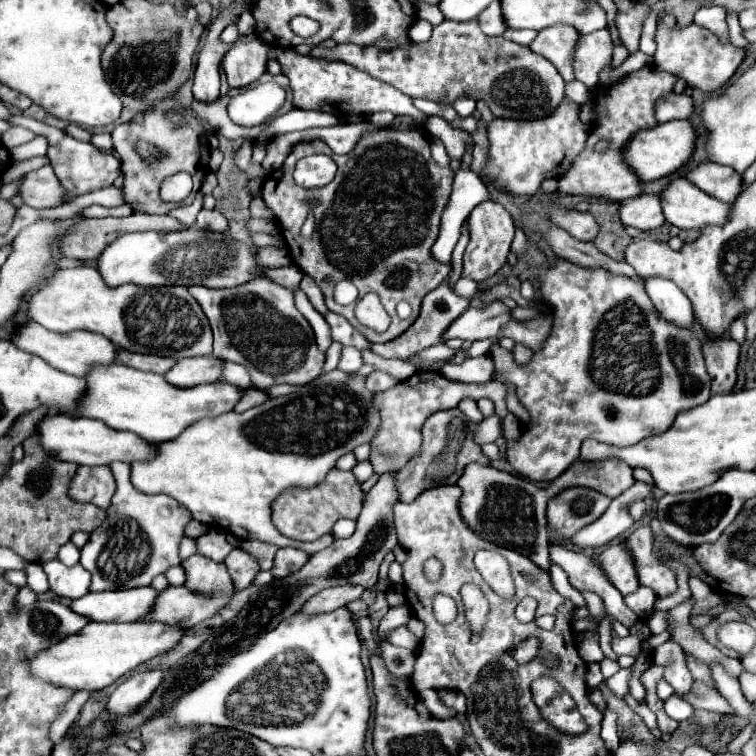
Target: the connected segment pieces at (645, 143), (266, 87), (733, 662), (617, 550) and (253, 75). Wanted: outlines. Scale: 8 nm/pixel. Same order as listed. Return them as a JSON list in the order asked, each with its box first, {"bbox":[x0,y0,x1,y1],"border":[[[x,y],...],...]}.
[{"bbox":[622,119,696,181],"border":[[[686,119],[684,121],[668,121],[668,123],[660,123],[652,129],[640,129],[638,133],[634,133],[630,143],[624,147],[622,159],[636,173],[638,179],[654,181],[664,175],[670,175],[680,165],[684,165],[688,161],[688,157],[692,155],[694,141],[696,141],[696,133]]]},{"bbox":[228,83,284,127],"border":[[[270,83],[250,87],[240,95],[232,97],[228,105],[230,119],[238,125],[252,127],[266,123],[284,103],[284,93],[280,87],[270,87]]]},{"bbox":[666,599,742,677],"border":[[[692,599],[674,607],[672,611],[668,611],[666,619],[668,619],[668,629],[670,629],[670,639],[680,643],[684,647],[684,651],[696,655],[704,663],[722,661],[722,665],[726,665],[728,673],[738,677],[742,673],[742,663],[738,659],[730,659],[730,657],[722,655],[716,647],[712,647],[700,635],[700,629],[690,625],[690,609],[692,609]]]},{"bbox":[598,543,640,595],"border":[[[622,543],[604,549],[598,555],[598,563],[600,563],[600,569],[604,571],[604,575],[608,577],[608,581],[622,595],[630,595],[640,587],[640,583],[636,579],[636,569],[634,569],[632,557],[628,555],[628,551]]]},{"bbox":[222,37,270,89],"border":[[[254,37],[252,41],[238,39],[222,59],[222,69],[228,77],[228,85],[242,89],[258,81],[260,75],[266,73],[268,49],[270,47],[258,37]]]}]

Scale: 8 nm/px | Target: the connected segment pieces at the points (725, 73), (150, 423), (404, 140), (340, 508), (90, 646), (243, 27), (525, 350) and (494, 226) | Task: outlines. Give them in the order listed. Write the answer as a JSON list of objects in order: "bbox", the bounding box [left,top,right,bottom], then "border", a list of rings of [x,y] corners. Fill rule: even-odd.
[{"bbox":[654,15,744,93],"border":[[[670,15],[668,19],[662,19],[658,23],[655,42],[658,43],[658,49],[654,53],[654,65],[660,71],[668,71],[682,77],[688,85],[698,87],[704,93],[718,91],[734,75],[734,71],[744,59],[744,49],[738,49],[734,45],[720,45],[718,39],[700,25],[676,29],[676,19],[672,19]]]},{"bbox":[70,363,242,443],"border":[[[120,363],[90,367],[84,377],[86,391],[70,409],[72,417],[90,417],[104,421],[116,431],[132,431],[148,443],[162,443],[176,439],[190,423],[202,417],[216,417],[232,411],[242,391],[226,381],[212,385],[198,385],[192,389],[172,387],[162,375],[144,373]]]},{"bbox":[262,127,454,343],"border":[[[384,127],[384,129],[378,129],[378,131],[376,129],[366,131],[364,137],[358,139],[356,147],[348,155],[332,153],[332,149],[318,139],[310,141],[310,143],[298,143],[292,149],[292,153],[286,157],[282,169],[272,171],[272,175],[268,175],[264,179],[262,199],[264,199],[266,207],[270,207],[274,211],[274,217],[276,217],[278,225],[282,227],[280,233],[286,241],[286,247],[288,247],[288,253],[290,253],[294,265],[298,265],[306,275],[310,275],[318,283],[318,287],[322,289],[324,299],[326,299],[326,307],[332,313],[338,313],[338,315],[346,317],[352,327],[356,327],[360,333],[366,335],[368,341],[384,343],[384,341],[390,341],[390,339],[402,335],[414,323],[414,319],[418,317],[418,311],[420,311],[422,297],[428,291],[436,289],[444,281],[444,277],[452,271],[450,265],[438,265],[430,257],[430,247],[440,233],[440,215],[442,215],[442,211],[444,211],[444,207],[448,205],[448,199],[450,199],[452,179],[454,179],[454,171],[450,167],[438,165],[432,159],[432,155],[430,155],[430,135],[426,135],[424,129],[398,131],[398,129]],[[314,153],[330,155],[334,159],[334,163],[338,165],[338,171],[336,171],[334,181],[328,183],[326,187],[304,189],[300,185],[296,185],[294,179],[292,179],[294,163],[300,157],[314,155]],[[306,197],[318,197],[318,205],[314,209],[306,209]],[[308,213],[314,213],[316,227],[314,227],[310,243],[300,243],[300,227],[306,221]],[[326,275],[330,277],[330,283],[322,281]],[[342,279],[350,279],[358,287],[360,293],[370,293],[370,291],[378,293],[384,309],[388,311],[388,315],[392,319],[386,333],[374,333],[372,329],[364,329],[362,325],[358,325],[358,321],[354,317],[354,305],[344,307],[344,305],[338,305],[334,301],[334,285],[340,283]],[[400,301],[408,301],[412,305],[412,315],[406,321],[398,319],[396,311],[394,311]]]},{"bbox":[272,469,358,541],"border":[[[332,469],[328,477],[312,487],[312,489],[288,489],[280,499],[272,505],[272,521],[278,527],[280,533],[286,537],[298,539],[298,541],[314,541],[326,533],[332,531],[332,525],[346,517],[356,519],[358,517],[358,481],[352,475],[352,471],[338,471]]]},{"bbox":[30,621,184,691],"border":[[[90,621],[80,633],[74,633],[60,643],[50,645],[30,659],[30,675],[50,685],[66,687],[72,691],[100,691],[112,685],[122,675],[130,673],[144,661],[170,651],[184,635],[178,627],[160,623],[94,623]]]},{"bbox":[236,11,254,35],"border":[[[244,11],[238,19],[236,19],[236,27],[238,27],[238,33],[240,35],[252,35],[254,33],[254,17],[250,11]]]},{"bbox":[512,343,534,363],"border":[[[516,343],[516,345],[514,345],[514,349],[512,349],[512,355],[514,355],[516,363],[528,363],[528,361],[532,359],[534,351],[532,351],[530,347],[524,347],[522,343]]]},{"bbox":[462,201,514,283],"border":[[[485,201],[477,205],[469,215],[470,241],[464,251],[464,269],[462,277],[468,277],[476,283],[482,283],[484,279],[496,275],[510,253],[510,243],[514,239],[514,219],[510,213],[498,202]],[[496,215],[496,223],[494,223]]]}]

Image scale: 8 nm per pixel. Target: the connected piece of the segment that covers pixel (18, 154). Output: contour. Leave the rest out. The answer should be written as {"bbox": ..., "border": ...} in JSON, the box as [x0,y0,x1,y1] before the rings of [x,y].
{"bbox":[10,137,48,161],"border":[[[36,137],[30,143],[12,147],[10,149],[10,157],[14,161],[26,161],[26,159],[32,159],[32,157],[38,157],[38,155],[46,155],[46,149],[48,149],[46,137]]]}

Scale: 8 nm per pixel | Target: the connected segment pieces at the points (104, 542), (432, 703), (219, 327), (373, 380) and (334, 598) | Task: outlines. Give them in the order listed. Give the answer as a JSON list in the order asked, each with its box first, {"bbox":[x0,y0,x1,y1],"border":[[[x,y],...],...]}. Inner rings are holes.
[{"bbox":[80,463,192,591],"border":[[[110,463],[110,469],[116,479],[112,505],[106,509],[104,523],[92,531],[90,541],[80,549],[80,563],[92,573],[90,591],[146,587],[168,567],[180,565],[180,541],[186,535],[186,525],[192,521],[190,511],[176,499],[136,491],[130,483],[128,463]]]},{"bbox":[422,689,456,719],"border":[[[434,689],[422,691],[422,701],[428,707],[428,711],[436,717],[436,719],[452,719],[456,717],[456,711],[450,709],[448,705],[444,705],[444,701],[438,697],[438,693]]]},{"bbox":[188,279,324,391],"border":[[[250,279],[232,289],[188,287],[206,313],[214,333],[214,357],[240,365],[250,365],[252,385],[266,391],[278,383],[306,385],[322,373],[324,353],[318,351],[314,333],[306,317],[296,309],[292,291],[272,283],[270,279]],[[270,367],[280,367],[276,373]]]},{"bbox":[366,371,398,391],"border":[[[374,371],[366,377],[366,389],[368,391],[376,391],[376,387],[394,387],[396,383],[398,381],[394,377],[390,377],[386,373],[378,373],[378,371]]]},{"bbox":[304,585,362,615],"border":[[[340,585],[340,587],[330,587],[328,591],[320,591],[316,597],[308,599],[304,605],[304,613],[316,615],[316,613],[328,613],[338,607],[346,607],[350,601],[362,597],[362,587],[356,585]]]}]

